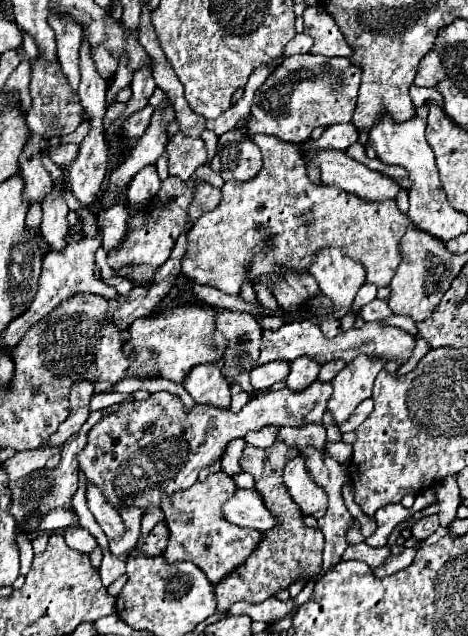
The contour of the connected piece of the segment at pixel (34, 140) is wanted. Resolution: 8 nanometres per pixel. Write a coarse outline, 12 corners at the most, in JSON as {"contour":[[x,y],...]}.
{"contour":[[30,137],[22,155],[24,199],[42,203],[52,179],[40,153],[46,137]]}

